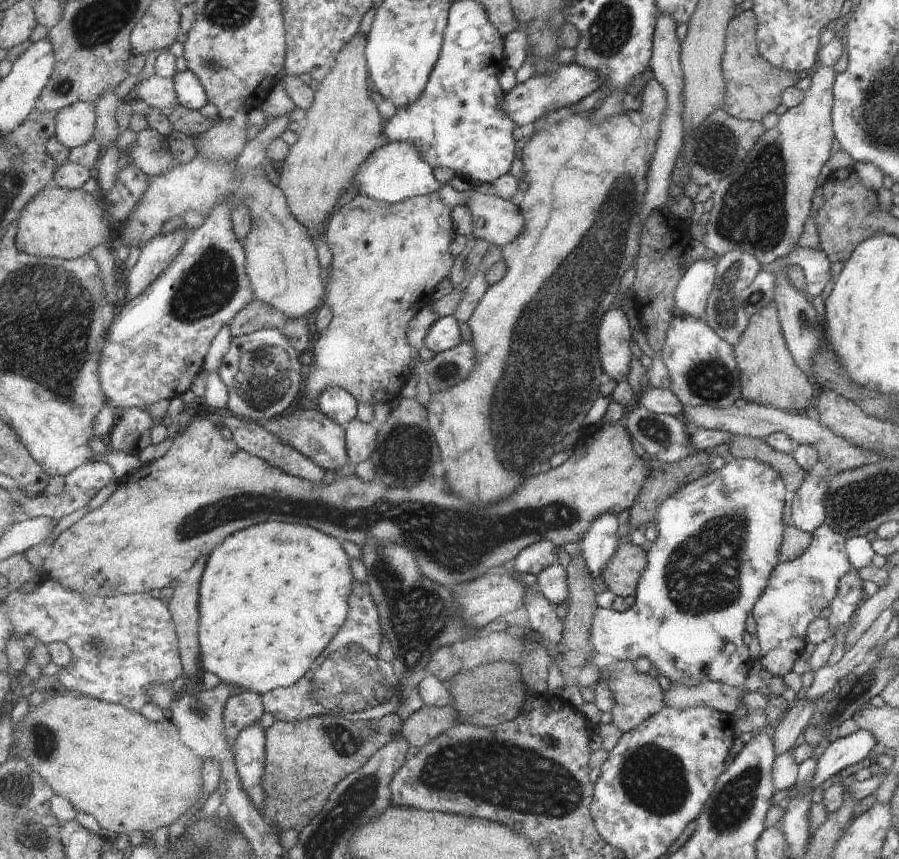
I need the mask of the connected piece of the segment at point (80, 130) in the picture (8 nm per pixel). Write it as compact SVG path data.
M76 102L58 113L57 138L72 150L85 146L95 139L97 119L94 105Z

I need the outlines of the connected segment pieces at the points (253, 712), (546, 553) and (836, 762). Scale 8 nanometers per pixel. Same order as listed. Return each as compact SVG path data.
M243 691L227 702L224 726L232 748L235 748L242 730L246 730L246 726L258 724L266 711L262 695L254 692Z
M544 540L526 548L514 562L516 572L540 575L542 570L558 562L558 548L550 540Z
M861 729L824 746L818 755L812 788L818 788L838 773L844 775L865 765L868 762L868 754L878 746L874 734Z

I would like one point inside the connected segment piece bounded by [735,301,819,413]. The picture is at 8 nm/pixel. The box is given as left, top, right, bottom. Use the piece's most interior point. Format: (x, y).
(769, 375)

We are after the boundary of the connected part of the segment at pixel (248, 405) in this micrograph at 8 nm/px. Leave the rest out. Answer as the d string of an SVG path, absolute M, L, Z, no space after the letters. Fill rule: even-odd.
M278 328L235 337L219 371L230 390L228 413L252 422L273 420L286 414L306 383L307 369L302 365L301 356L290 338Z

